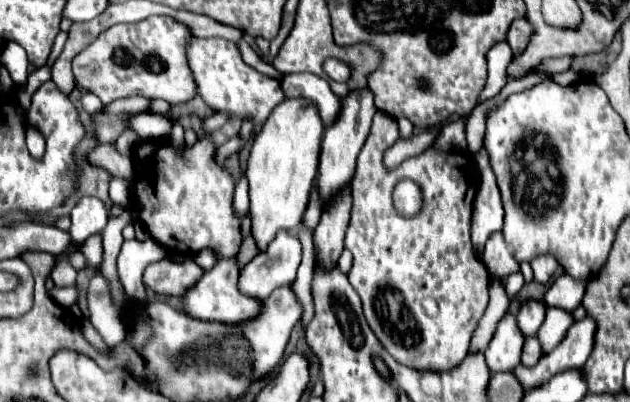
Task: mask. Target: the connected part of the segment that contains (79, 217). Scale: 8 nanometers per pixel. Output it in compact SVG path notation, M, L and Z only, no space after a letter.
M81 198L79 204L71 210L71 242L77 246L87 236L103 232L107 224L107 208L99 198Z

